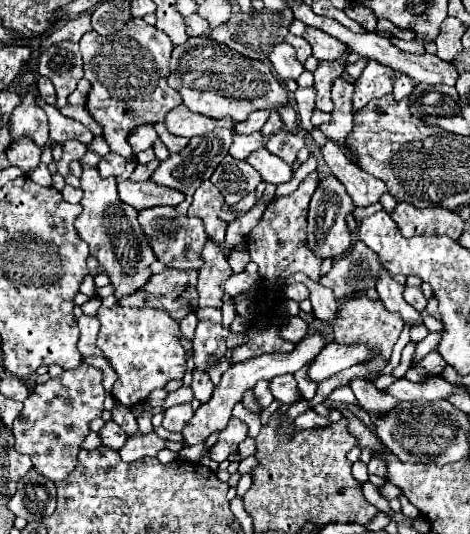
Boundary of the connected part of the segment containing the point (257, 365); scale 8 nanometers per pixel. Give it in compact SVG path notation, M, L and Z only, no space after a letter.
M314 333L314 335L308 335L304 337L300 343L296 343L294 351L288 353L288 355L282 355L282 353L266 353L262 357L254 357L254 359L248 359L248 361L242 361L242 363L234 363L230 365L230 369L222 375L220 383L214 387L214 393L210 397L208 403L200 405L194 413L194 417L190 419L190 423L182 429L182 437L184 437L184 447L192 447L192 445L198 445L202 441L206 441L214 431L224 431L226 425L228 425L228 419L232 417L232 409L236 403L242 401L244 393L254 389L254 385L260 381L260 379L272 379L274 375L284 375L284 373L296 373L298 369L302 369L306 363L310 363L318 351L326 345L326 339L324 335L320 333Z

